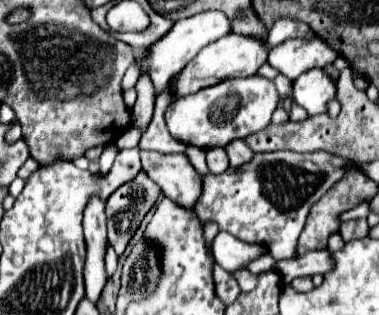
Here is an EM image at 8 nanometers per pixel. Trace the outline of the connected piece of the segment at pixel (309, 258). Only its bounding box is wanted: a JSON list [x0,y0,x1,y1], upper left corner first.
[276,251,334,283]

